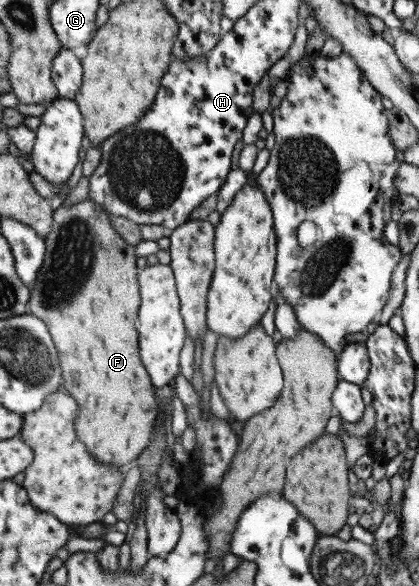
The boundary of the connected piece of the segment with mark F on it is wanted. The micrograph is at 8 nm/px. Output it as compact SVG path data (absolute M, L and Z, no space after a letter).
M90 198L53 211L52 231L45 237L45 260L33 282L27 309L48 325L56 343L64 371L64 387L80 405L74 425L78 439L82 439L98 461L120 465L122 472L148 445L159 410L155 386L138 355L137 322L141 297L135 246L118 235L109 216Z

